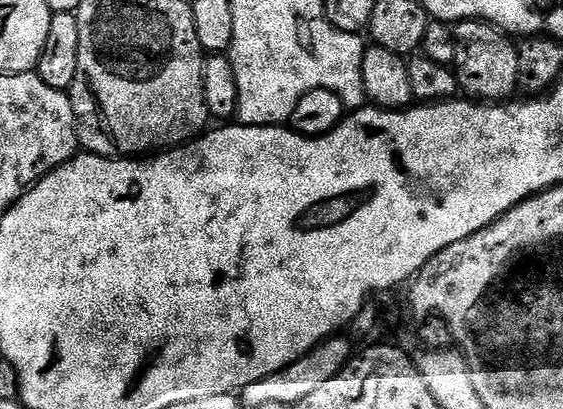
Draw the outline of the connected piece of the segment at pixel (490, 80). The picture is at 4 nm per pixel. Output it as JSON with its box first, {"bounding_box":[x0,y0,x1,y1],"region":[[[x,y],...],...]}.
{"bounding_box":[452,20,518,104],"region":[[[463,20],[454,26],[454,39],[456,56],[452,69],[458,77],[458,88],[463,95],[490,104],[515,97],[518,90],[518,47],[511,35],[488,22]]]}

